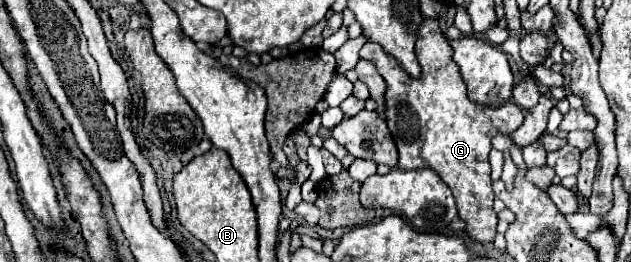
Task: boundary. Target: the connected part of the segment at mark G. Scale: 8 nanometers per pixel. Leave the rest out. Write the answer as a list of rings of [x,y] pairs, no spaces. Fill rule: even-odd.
[[[426,19],[418,31],[416,57],[422,65],[420,79],[410,79],[376,43],[368,41],[360,49],[360,57],[372,61],[388,85],[386,123],[398,145],[398,167],[402,171],[418,167],[434,169],[452,189],[458,205],[458,217],[466,223],[468,237],[472,241],[494,241],[498,217],[492,209],[488,153],[496,133],[512,135],[524,123],[524,111],[514,103],[490,109],[468,99],[464,79],[452,59],[452,47],[434,19]]]

